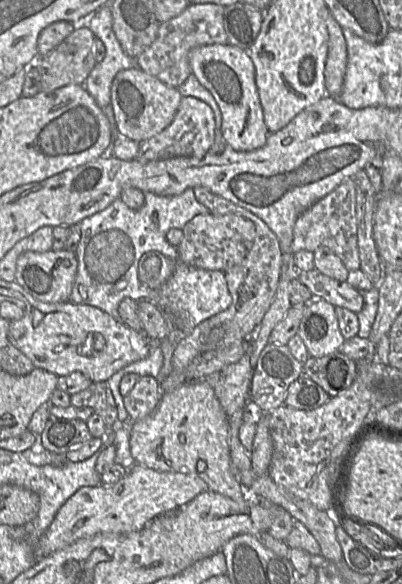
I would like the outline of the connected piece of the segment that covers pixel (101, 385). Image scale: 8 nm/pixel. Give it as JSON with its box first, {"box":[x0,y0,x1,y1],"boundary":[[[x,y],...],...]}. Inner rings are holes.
{"box":[70,381,119,431],"boundary":[[[107,381],[94,382],[87,389],[70,396],[73,406],[90,407],[99,414],[104,419],[107,431],[119,423],[115,399]]]}

